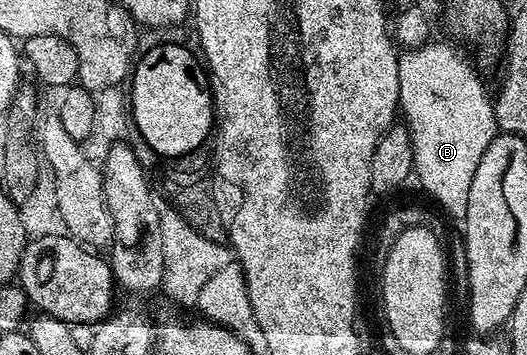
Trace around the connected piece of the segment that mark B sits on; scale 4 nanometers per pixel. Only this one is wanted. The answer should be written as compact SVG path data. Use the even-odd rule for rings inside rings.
M428 41L410 53L399 55L397 85L399 86L399 111L407 120L405 126L411 135L414 178L439 202L439 207L455 221L462 221L469 209L469 185L473 185L473 173L485 154L485 149L495 139L495 104L492 96L487 96L487 87L475 67L454 47L456 44Z

